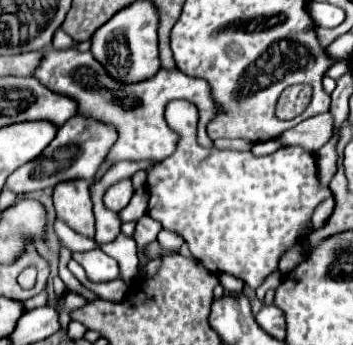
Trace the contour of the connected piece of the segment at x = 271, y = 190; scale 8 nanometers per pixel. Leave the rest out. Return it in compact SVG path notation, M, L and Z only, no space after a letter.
M185 100L169 102L165 118L181 138L173 156L147 170L147 190L151 196L147 214L161 222L165 230L179 234L187 242L193 258L197 258L209 272L231 274L241 278L247 286L259 288L265 278L277 270L279 258L305 236L303 228L311 220L317 204L333 196L331 190L317 180L315 154L309 154L301 146L283 146L269 156L255 156L249 150L201 148L196 140L198 110Z

